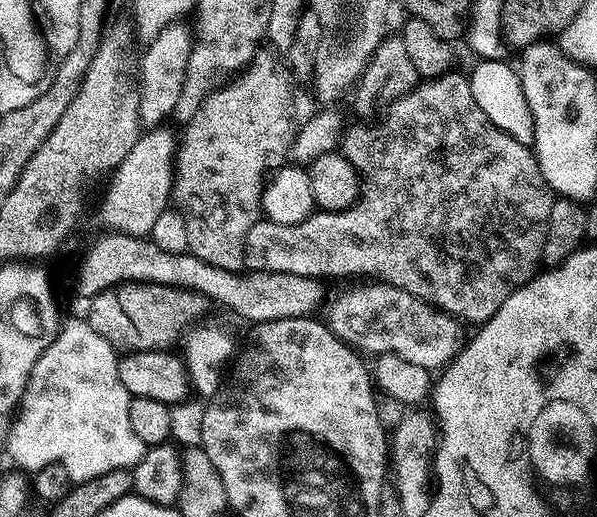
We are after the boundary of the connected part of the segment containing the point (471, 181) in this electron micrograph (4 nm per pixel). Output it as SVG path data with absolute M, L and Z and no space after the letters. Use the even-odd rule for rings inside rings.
M447 73L441 75L439 79L428 79L419 82L417 88L409 95L400 97L388 110L381 116L379 127L374 125L358 125L345 132L340 144L341 154L345 155L346 160L354 167L360 176L360 198L353 207L347 211L322 211L313 213L302 223L298 224L276 224L276 263L282 267L280 255L282 255L282 239L286 243L284 249L284 259L288 251L288 269L300 277L312 277L313 279L327 281L326 279L346 279L349 275L370 275L373 280L383 283L390 283L394 287L404 289L416 297L420 297L425 303L432 303L439 311L444 311L448 315L454 316L459 321L467 324L481 325L487 323L520 289L525 283L529 283L535 275L539 274L540 264L542 263L542 250L544 241L548 233L548 216L552 214L552 205L556 198L553 191L544 181L544 173L540 173L538 158L527 144L516 141L516 137L508 137L504 129L496 129L488 117L484 117L484 109L476 105L476 97L472 97L470 80L465 74L454 75Z

